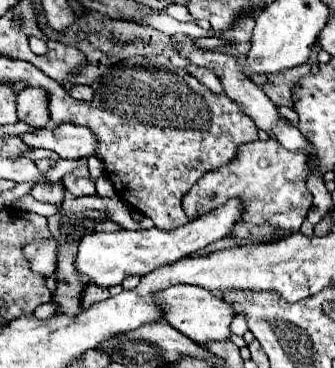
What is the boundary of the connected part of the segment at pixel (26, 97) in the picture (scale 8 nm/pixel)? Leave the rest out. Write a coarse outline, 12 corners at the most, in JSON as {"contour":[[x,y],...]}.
{"contour":[[25,88],[17,96],[19,120],[43,128],[51,120],[49,94]]}

